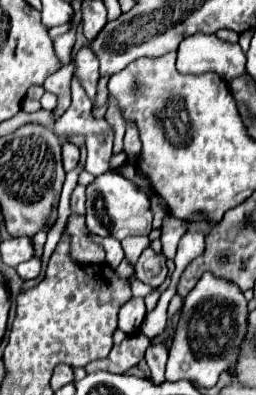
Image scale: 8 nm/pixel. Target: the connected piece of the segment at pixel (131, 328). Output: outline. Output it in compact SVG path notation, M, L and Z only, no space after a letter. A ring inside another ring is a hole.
M132 297L130 301L126 301L120 309L120 329L126 333L126 335L132 335L140 329L142 321L146 317L146 305L144 305L144 299L136 299Z

